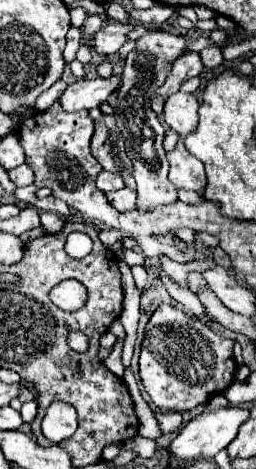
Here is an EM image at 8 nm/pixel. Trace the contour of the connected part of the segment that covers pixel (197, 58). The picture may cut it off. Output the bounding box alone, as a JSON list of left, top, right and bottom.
[153,51,205,119]

